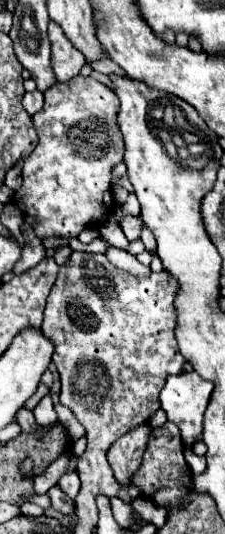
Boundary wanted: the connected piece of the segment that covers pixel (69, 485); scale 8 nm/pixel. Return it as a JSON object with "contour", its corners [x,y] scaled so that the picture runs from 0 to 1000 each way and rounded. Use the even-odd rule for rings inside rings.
{"contour":[[[324,882],[324,886],[298,886],[298,890],[271,890],[271,897],[262,897],[262,916],[307,931],[307,934],[324,934],[333,938],[333,931],[342,931],[342,923],[351,923],[351,890]]]}

